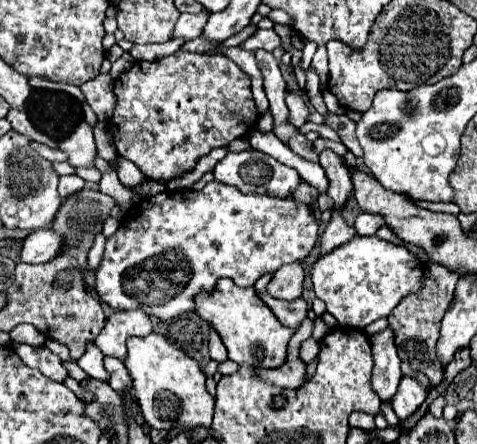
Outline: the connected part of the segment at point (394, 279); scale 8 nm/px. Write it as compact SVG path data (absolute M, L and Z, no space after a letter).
M377 236L353 238L335 250L319 256L311 270L313 290L319 300L327 304L327 312L335 316L339 326L363 330L391 310L411 292L417 292L423 282L421 262L403 246L395 246Z

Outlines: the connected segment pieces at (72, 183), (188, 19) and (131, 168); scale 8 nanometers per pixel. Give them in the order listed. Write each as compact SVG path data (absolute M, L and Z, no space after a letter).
M61 176L61 180L59 180L59 194L65 200L71 194L79 192L83 186L85 186L85 180L81 180L79 176Z
M203 10L199 14L181 14L177 24L175 24L173 36L175 38L185 38L185 40L193 40L193 38L201 36L209 14L211 14L209 10Z
M121 156L117 158L117 176L119 182L121 182L125 188L133 188L133 186L137 186L137 184L145 178L135 164L127 162L127 160L121 158Z

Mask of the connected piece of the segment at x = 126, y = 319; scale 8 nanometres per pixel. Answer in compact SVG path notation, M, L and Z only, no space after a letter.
M121 310L121 312L113 312L107 322L105 328L99 332L99 336L95 338L97 348L105 354L105 356L115 356L119 360L127 358L127 348L125 348L125 340L131 336L147 336L151 334L151 322L149 316L143 310Z

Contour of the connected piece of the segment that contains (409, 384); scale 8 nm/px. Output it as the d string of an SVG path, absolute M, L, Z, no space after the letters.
M403 376L399 382L399 388L395 396L391 398L391 406L399 420L405 420L411 416L427 398L427 390L413 378L413 376Z

